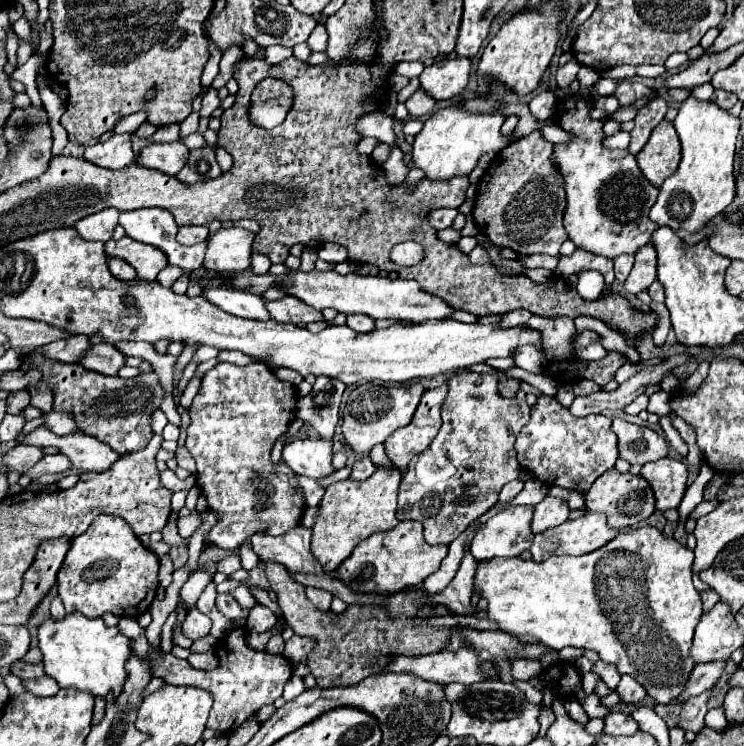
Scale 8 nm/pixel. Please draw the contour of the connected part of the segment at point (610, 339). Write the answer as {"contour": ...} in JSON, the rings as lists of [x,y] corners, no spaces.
{"contour":[[[579,316],[574,319],[574,323],[578,332],[589,329],[599,333],[602,338],[600,343],[606,350],[624,353],[628,356],[630,362],[634,362],[634,364],[637,364],[640,361],[636,349],[628,346],[621,334],[610,329],[604,322],[592,317]]]}

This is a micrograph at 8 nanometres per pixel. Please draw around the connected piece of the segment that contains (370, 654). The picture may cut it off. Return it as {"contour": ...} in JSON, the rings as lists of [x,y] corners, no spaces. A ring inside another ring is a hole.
{"contour":[[[276,562],[264,564],[266,578],[270,588],[278,594],[278,604],[284,614],[284,620],[298,636],[312,636],[318,640],[316,648],[308,654],[308,668],[314,674],[320,688],[332,686],[348,686],[358,684],[360,680],[378,674],[384,670],[392,658],[400,654],[420,656],[438,652],[440,646],[448,640],[448,628],[430,628],[430,626],[412,626],[410,618],[416,616],[416,608],[426,602],[412,602],[412,598],[404,598],[404,594],[396,594],[392,602],[388,602],[388,610],[372,610],[362,606],[348,606],[344,614],[322,612],[312,606],[306,596],[306,586],[296,582],[286,566]],[[392,618],[392,620],[390,620]]]}

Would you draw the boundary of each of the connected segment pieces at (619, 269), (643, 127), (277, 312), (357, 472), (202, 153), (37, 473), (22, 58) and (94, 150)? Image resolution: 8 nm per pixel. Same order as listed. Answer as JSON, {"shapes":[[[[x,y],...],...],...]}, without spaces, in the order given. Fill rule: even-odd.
{"shapes":[[[[618,256],[614,258],[614,274],[616,274],[616,280],[622,284],[630,270],[632,270],[632,264],[634,264],[634,256]]],[[[660,96],[654,98],[654,100],[650,100],[646,106],[642,106],[642,108],[638,110],[638,114],[636,114],[636,118],[634,118],[634,124],[636,124],[636,126],[634,126],[634,130],[630,132],[630,136],[632,136],[630,146],[628,146],[630,154],[638,154],[638,152],[644,148],[644,144],[648,142],[652,130],[662,122],[666,110],[668,110],[668,104],[666,104],[664,98],[660,98]]],[[[262,296],[262,300],[264,300],[264,306],[266,306],[266,310],[268,310],[270,318],[272,318],[272,320],[276,320],[276,322],[288,322],[288,324],[308,324],[308,322],[324,320],[324,316],[322,316],[322,312],[320,312],[320,310],[314,310],[312,306],[308,306],[308,304],[300,302],[300,300],[298,300],[298,298],[294,298],[294,296],[284,296],[282,300],[266,300],[266,298]]],[[[364,456],[362,460],[358,460],[358,462],[352,464],[352,474],[350,474],[350,478],[354,478],[354,480],[366,480],[366,478],[372,476],[374,472],[376,472],[376,466],[372,464],[372,460],[370,460],[368,456]]],[[[198,148],[198,150],[190,150],[190,158],[188,158],[188,166],[184,166],[184,170],[180,170],[180,174],[176,174],[176,178],[182,184],[196,184],[196,182],[206,182],[206,180],[214,180],[222,174],[216,156],[214,156],[214,148]]],[[[64,454],[45,455],[32,468],[26,470],[24,474],[30,476],[31,479],[37,479],[45,474],[54,474],[54,472],[66,472],[72,464],[68,462],[68,458]]],[[[16,36],[18,38],[18,66],[22,66],[30,56],[32,56],[32,46],[30,46],[30,42],[26,42],[24,38],[20,38],[20,36]]],[[[112,134],[106,142],[96,142],[86,148],[84,160],[102,168],[122,168],[134,162],[130,134]]]]}

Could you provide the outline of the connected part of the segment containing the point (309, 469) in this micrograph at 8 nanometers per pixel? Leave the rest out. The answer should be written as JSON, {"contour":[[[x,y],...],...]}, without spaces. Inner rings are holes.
{"contour":[[[294,440],[284,444],[282,460],[300,476],[322,478],[332,474],[332,440]]]}

